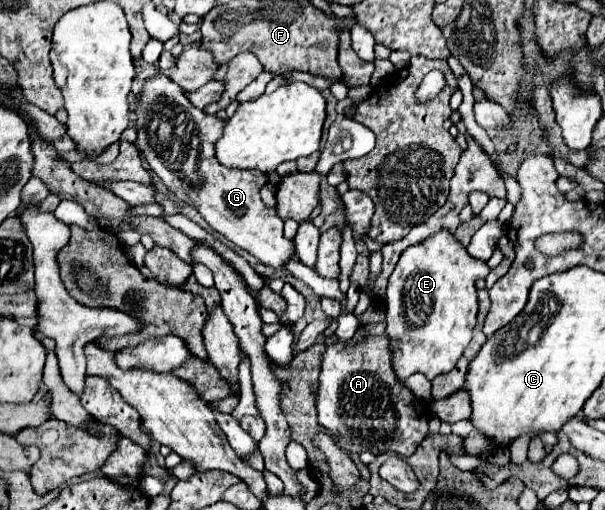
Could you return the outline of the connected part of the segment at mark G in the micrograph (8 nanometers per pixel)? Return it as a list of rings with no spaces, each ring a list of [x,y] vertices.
[[[163,74],[147,80],[135,114],[139,130],[137,148],[177,200],[197,206],[213,230],[267,266],[283,268],[283,264],[295,256],[295,244],[283,236],[283,220],[277,216],[277,210],[267,208],[259,196],[259,190],[267,184],[267,174],[225,170],[217,162],[215,142],[221,136],[223,120],[189,106],[181,88]]]

